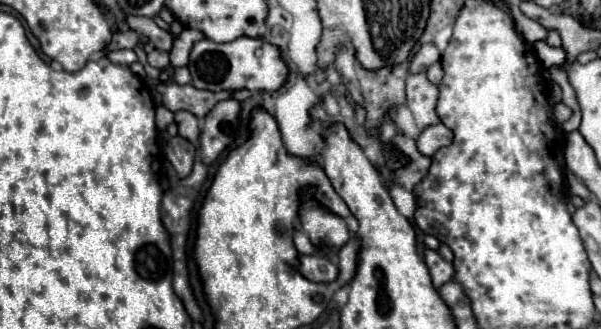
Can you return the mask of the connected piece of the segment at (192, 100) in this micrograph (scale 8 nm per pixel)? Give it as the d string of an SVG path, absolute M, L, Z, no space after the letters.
M167 83L163 87L163 105L169 111L185 109L199 119L203 119L219 101L229 99L229 97L231 97L229 91L211 93L211 91L205 91L205 89L195 89L191 83L189 85Z

